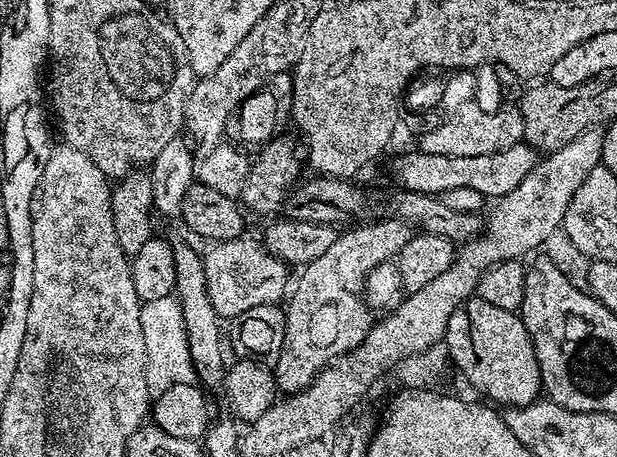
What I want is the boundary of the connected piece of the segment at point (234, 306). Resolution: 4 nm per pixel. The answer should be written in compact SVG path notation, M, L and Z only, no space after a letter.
M247 236L227 241L216 241L210 247L212 250L208 254L202 255L209 304L213 304L220 319L231 318L230 320L235 320L240 314L249 312L249 308L274 306L282 303L288 293L288 263L279 261L258 241L255 242L250 242Z

